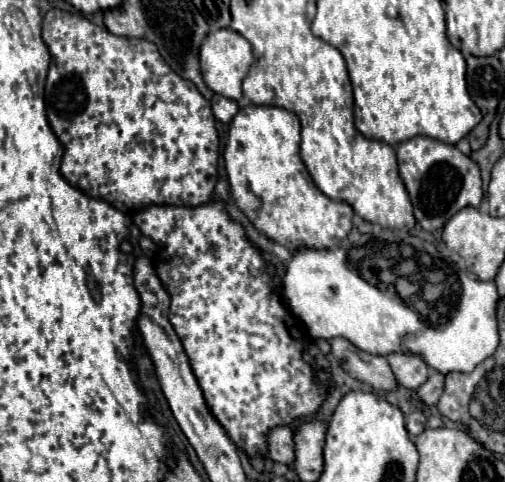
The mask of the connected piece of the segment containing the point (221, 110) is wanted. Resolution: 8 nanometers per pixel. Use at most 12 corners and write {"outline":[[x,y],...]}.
{"outline":[[214,95],[212,113],[218,121],[230,123],[238,103]]}

